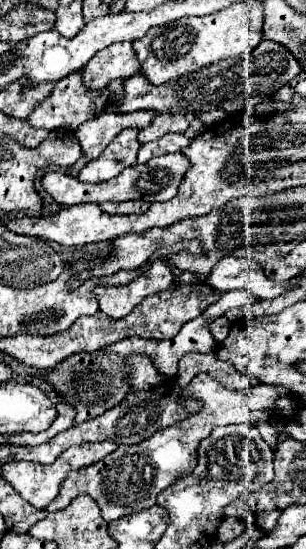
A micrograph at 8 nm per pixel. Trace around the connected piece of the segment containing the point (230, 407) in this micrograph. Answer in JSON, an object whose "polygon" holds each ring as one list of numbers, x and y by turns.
{"polygon":[[207,373,195,375,193,381,185,387,185,395,195,397,195,399,203,397,203,409,199,413,189,415,187,419,183,419,167,429,157,431,153,437,149,437,137,445,119,445,103,461,69,473,69,477,61,483,59,495,45,509,47,511,63,509,63,505,69,505,81,493,95,499,95,503,101,509,101,517,107,523,121,519,125,515,149,509,157,503,157,495,163,489,167,489,181,477,187,477,189,473,193,473,193,469,197,465,197,447,205,437,209,437,209,433,215,427,229,425,229,423,253,425,265,417,271,417,273,401,287,393,289,393,287,389,263,385,263,383,243,389,243,391,231,391,231,389,225,389,219,381,211,379]]}

